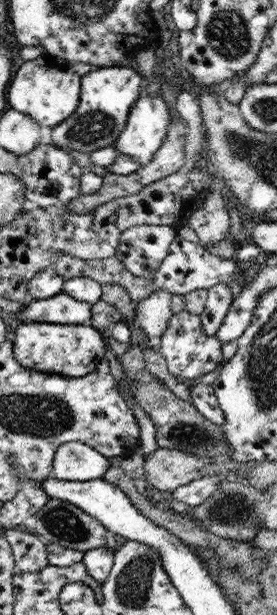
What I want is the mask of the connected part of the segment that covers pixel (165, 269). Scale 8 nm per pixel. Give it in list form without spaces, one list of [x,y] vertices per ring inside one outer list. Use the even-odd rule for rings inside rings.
[[[176,234],[174,240],[171,242],[169,252],[167,256],[161,260],[161,264],[151,272],[150,279],[153,279],[157,283],[157,289],[165,289],[167,293],[172,295],[185,295],[191,293],[196,289],[209,289],[211,286],[220,283],[233,283],[235,285],[245,288],[245,285],[253,282],[253,273],[247,277],[247,282],[244,274],[240,274],[239,264],[235,259],[224,259],[214,254],[211,254],[209,250],[201,243],[193,243],[187,241]]]

